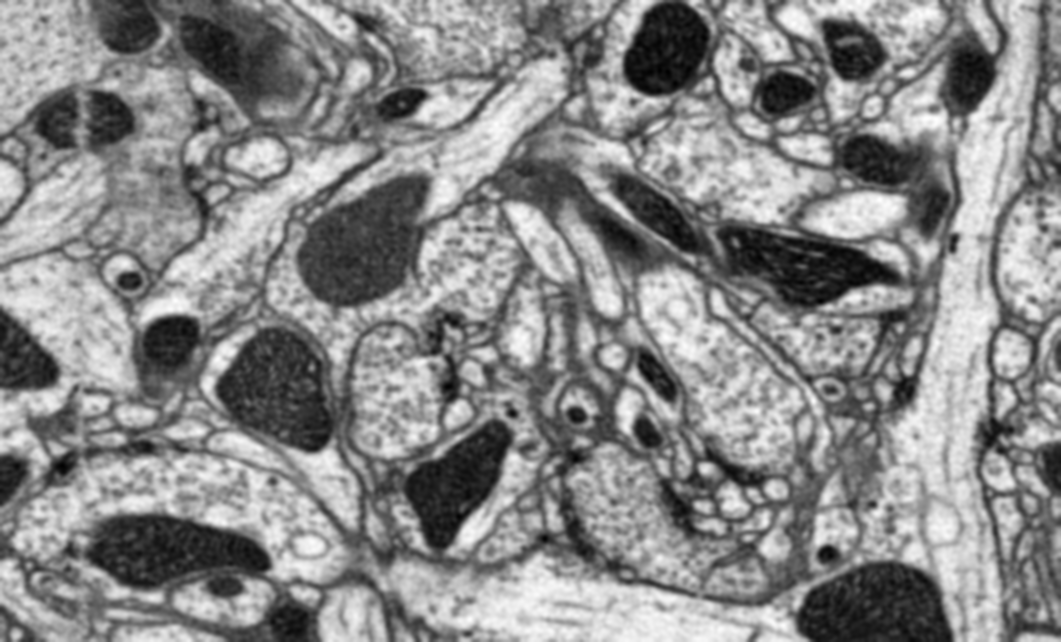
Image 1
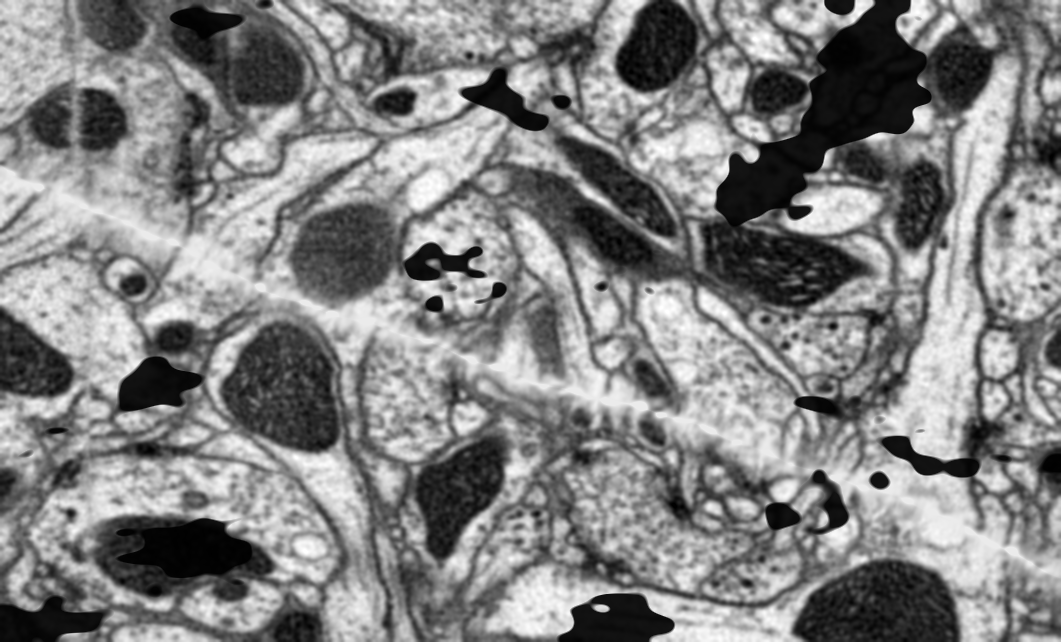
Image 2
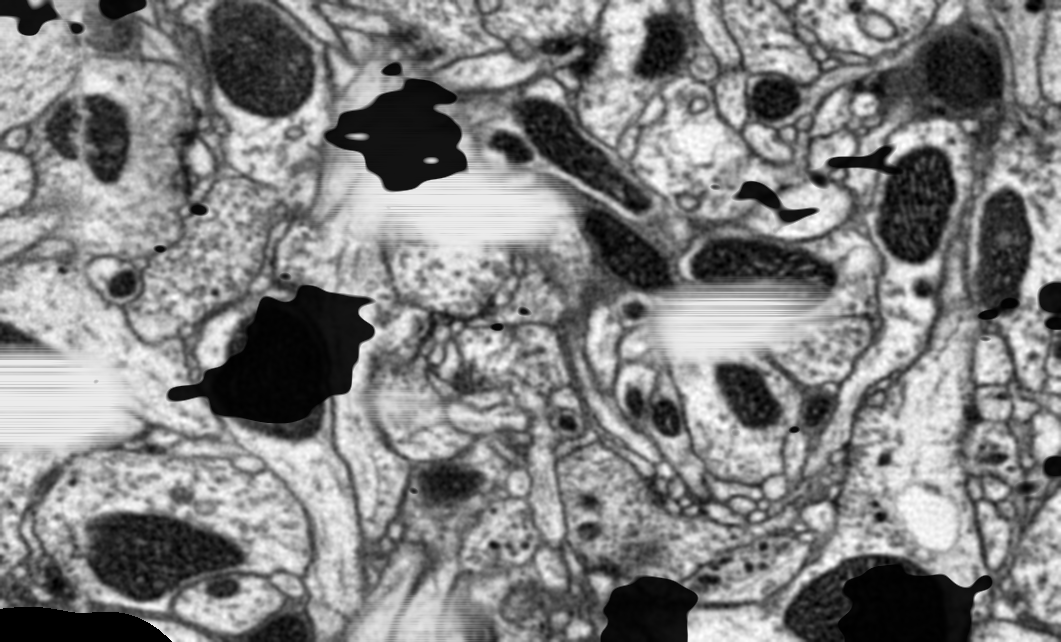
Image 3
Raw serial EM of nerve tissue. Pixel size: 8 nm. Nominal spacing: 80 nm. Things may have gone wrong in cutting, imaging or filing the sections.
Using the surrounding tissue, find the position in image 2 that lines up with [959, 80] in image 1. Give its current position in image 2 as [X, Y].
[952, 77]

